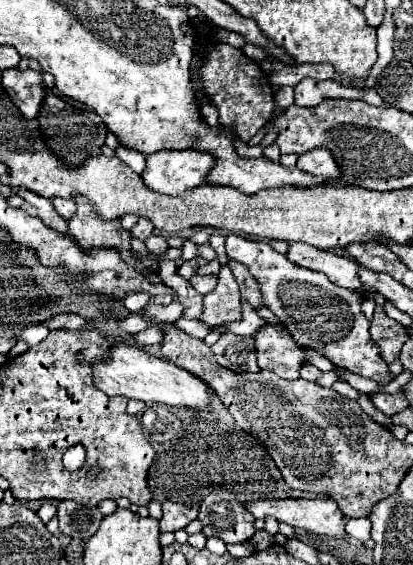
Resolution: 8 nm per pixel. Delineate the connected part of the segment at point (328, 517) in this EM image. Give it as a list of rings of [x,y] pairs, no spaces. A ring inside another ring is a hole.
[[[286,498],[286,499],[257,499],[257,501],[247,501],[247,511],[255,519],[265,519],[265,517],[275,517],[279,523],[287,523],[295,529],[309,531],[319,537],[331,537],[331,539],[341,539],[345,537],[345,515],[339,509],[337,501],[331,498],[327,499],[304,499],[304,498]]]

